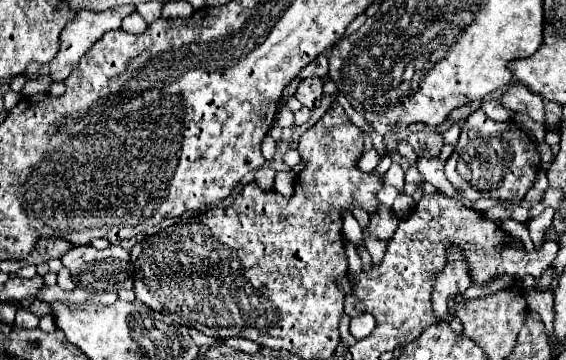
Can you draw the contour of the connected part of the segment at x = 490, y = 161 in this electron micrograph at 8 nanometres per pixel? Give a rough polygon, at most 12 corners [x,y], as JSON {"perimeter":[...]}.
{"perimeter":[[482,109],[444,165],[468,201],[522,201],[536,143]]}

